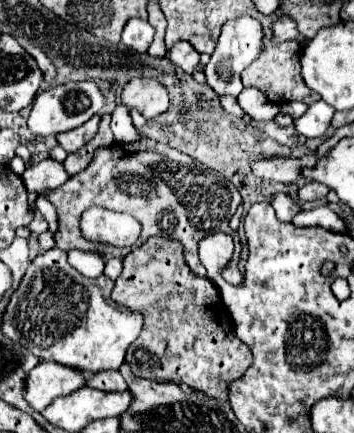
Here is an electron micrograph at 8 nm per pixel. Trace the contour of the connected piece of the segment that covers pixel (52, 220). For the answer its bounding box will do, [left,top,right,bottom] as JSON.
[37,198,57,232]

